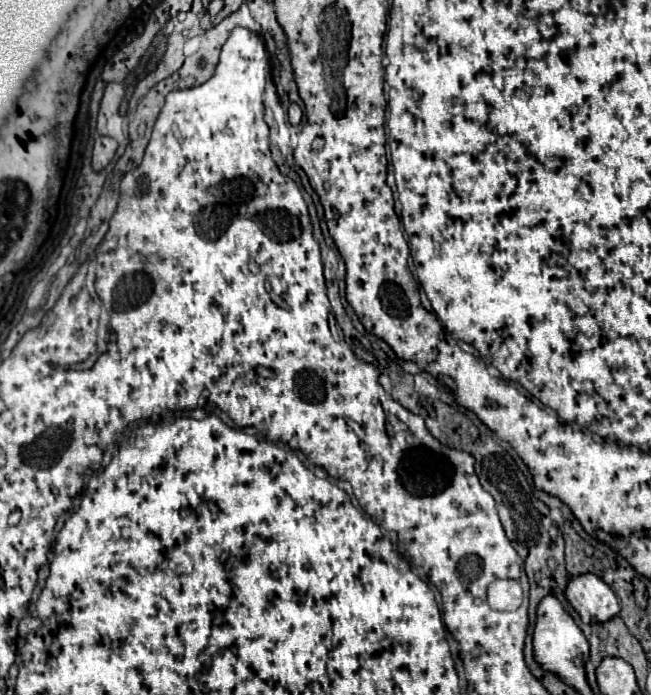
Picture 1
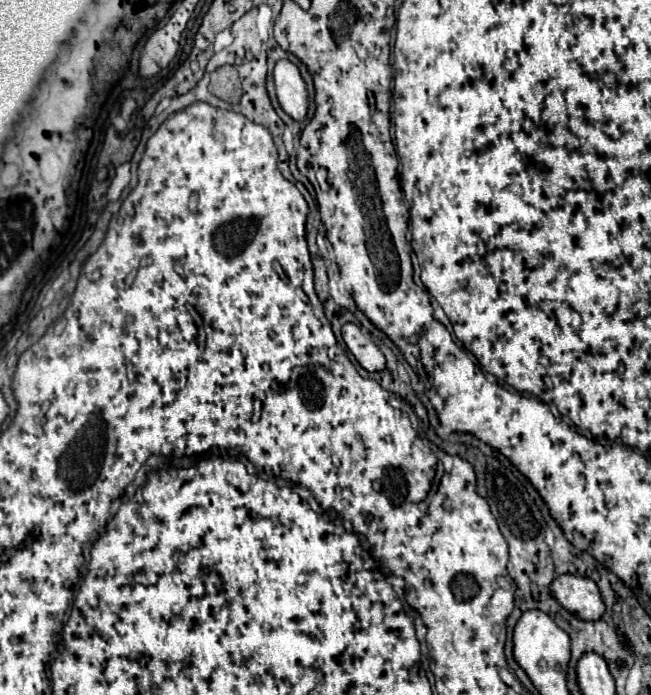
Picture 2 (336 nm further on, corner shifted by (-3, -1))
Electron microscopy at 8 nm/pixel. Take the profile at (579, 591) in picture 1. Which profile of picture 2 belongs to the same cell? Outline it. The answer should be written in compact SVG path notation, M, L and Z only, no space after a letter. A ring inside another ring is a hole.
M560 575L552 581L552 595L558 603L584 621L602 619L606 607L596 583L588 577Z

